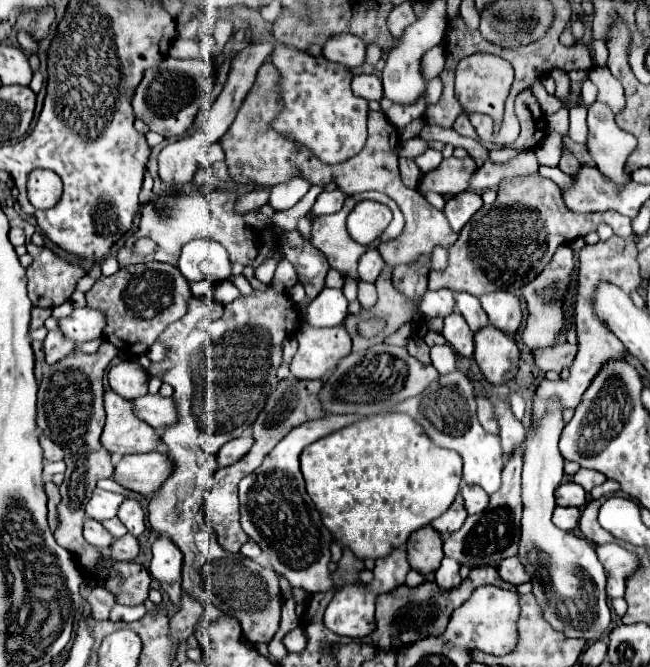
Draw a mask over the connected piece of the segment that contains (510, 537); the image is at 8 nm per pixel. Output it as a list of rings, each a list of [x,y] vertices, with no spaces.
[[[521,443],[513,453],[511,459],[505,463],[503,469],[503,485],[497,493],[491,495],[491,501],[485,511],[477,515],[469,515],[465,519],[465,525],[459,531],[453,531],[445,539],[445,555],[451,555],[453,559],[459,559],[461,565],[477,567],[477,565],[493,565],[497,567],[499,561],[517,555],[519,551],[519,539],[521,539],[521,465],[523,465],[523,453],[525,443]]]

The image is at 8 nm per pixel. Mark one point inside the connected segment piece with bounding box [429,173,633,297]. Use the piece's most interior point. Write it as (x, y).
(513, 240)

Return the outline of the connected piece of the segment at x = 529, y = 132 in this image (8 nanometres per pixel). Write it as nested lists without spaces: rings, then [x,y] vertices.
[[[525,89],[517,95],[515,115],[521,123],[521,135],[511,147],[517,150],[537,147],[541,143],[541,139],[545,137],[545,115],[529,89]]]

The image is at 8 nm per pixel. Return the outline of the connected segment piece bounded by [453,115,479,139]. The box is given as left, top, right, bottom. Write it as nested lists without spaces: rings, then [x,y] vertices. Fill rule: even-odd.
[[[459,115],[459,117],[457,117],[457,121],[455,121],[455,125],[453,125],[453,129],[455,129],[459,135],[463,135],[463,137],[479,139],[479,137],[475,135],[475,129],[473,129],[473,125],[469,123],[467,115]]]

